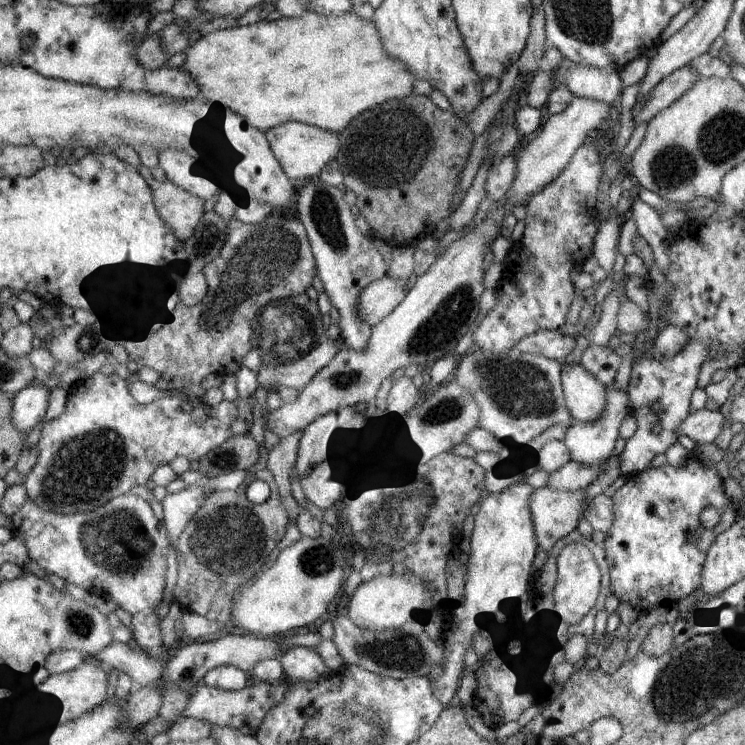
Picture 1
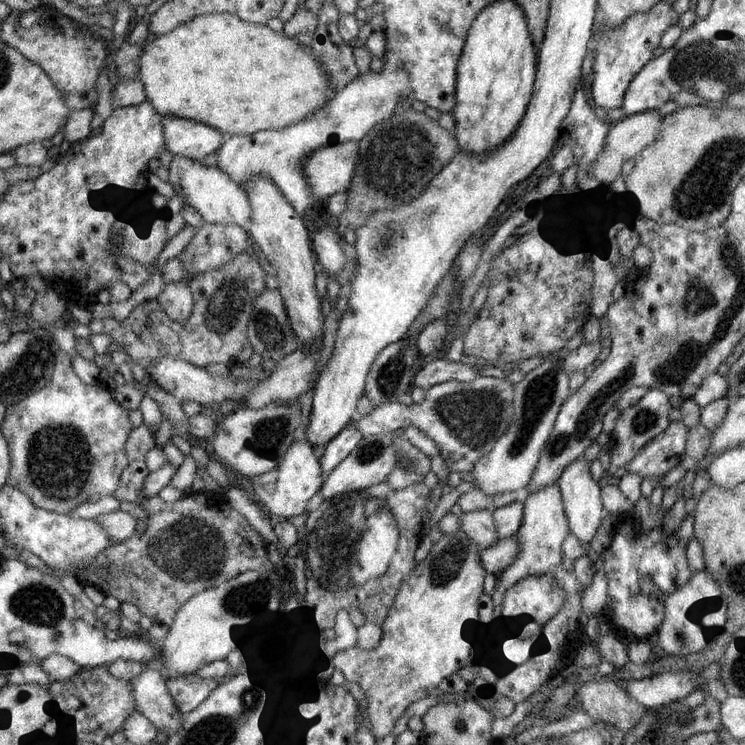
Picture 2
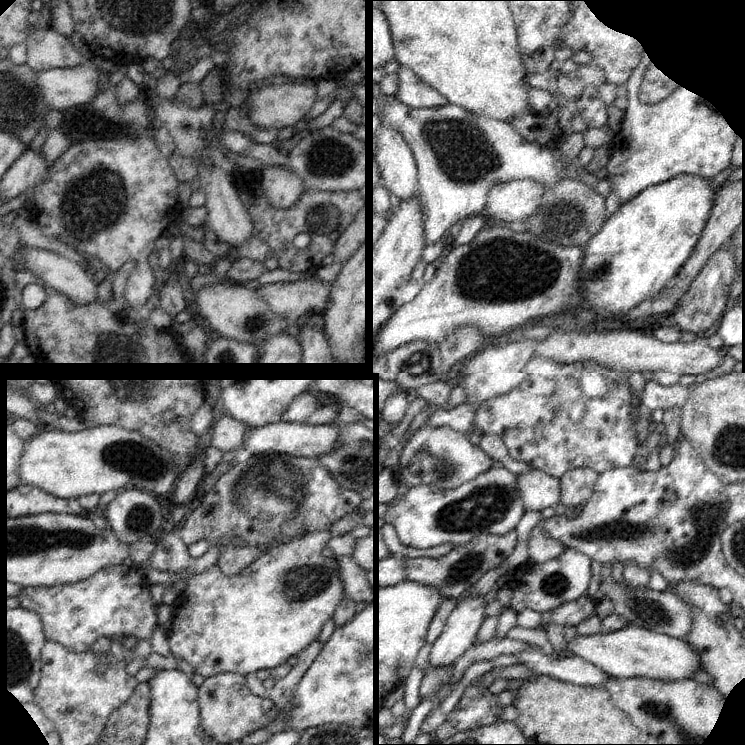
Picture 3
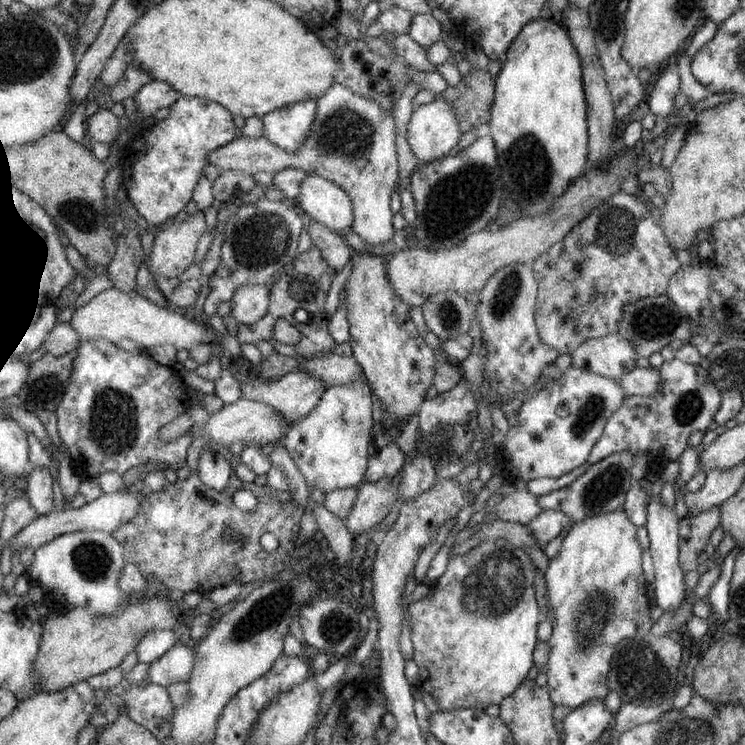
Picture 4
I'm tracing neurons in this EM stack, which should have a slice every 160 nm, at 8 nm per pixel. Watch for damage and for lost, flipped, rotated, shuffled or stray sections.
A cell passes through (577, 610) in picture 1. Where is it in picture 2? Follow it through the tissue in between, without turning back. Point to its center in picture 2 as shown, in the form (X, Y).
(531, 603)

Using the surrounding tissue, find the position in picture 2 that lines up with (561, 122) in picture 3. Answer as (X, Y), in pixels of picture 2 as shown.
(337, 72)

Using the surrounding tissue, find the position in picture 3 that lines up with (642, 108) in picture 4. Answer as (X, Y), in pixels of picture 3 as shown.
(701, 329)

